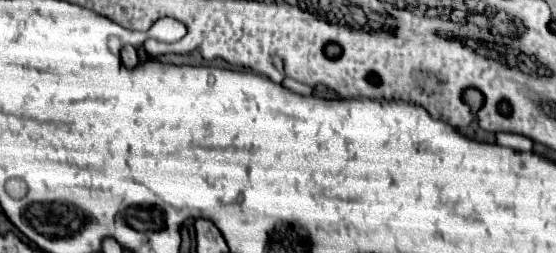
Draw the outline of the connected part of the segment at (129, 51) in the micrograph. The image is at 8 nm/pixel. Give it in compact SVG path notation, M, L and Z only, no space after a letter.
M126 45L121 51L121 60L126 67L135 67L139 62L137 50L131 45Z

